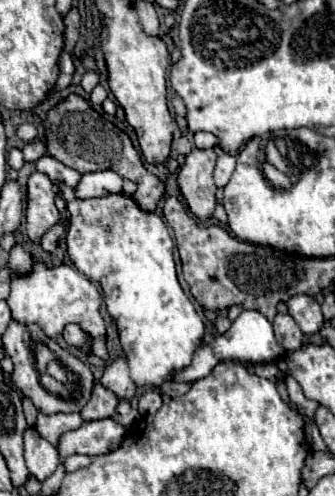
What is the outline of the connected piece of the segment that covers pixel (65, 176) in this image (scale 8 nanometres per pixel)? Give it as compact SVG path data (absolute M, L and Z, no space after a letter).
M44 155L36 161L36 167L38 171L46 173L52 181L60 183L60 185L66 185L70 189L76 189L76 183L80 183L82 179L82 173L78 173L76 169L70 169L66 165L62 165L58 159L50 157L50 155Z

